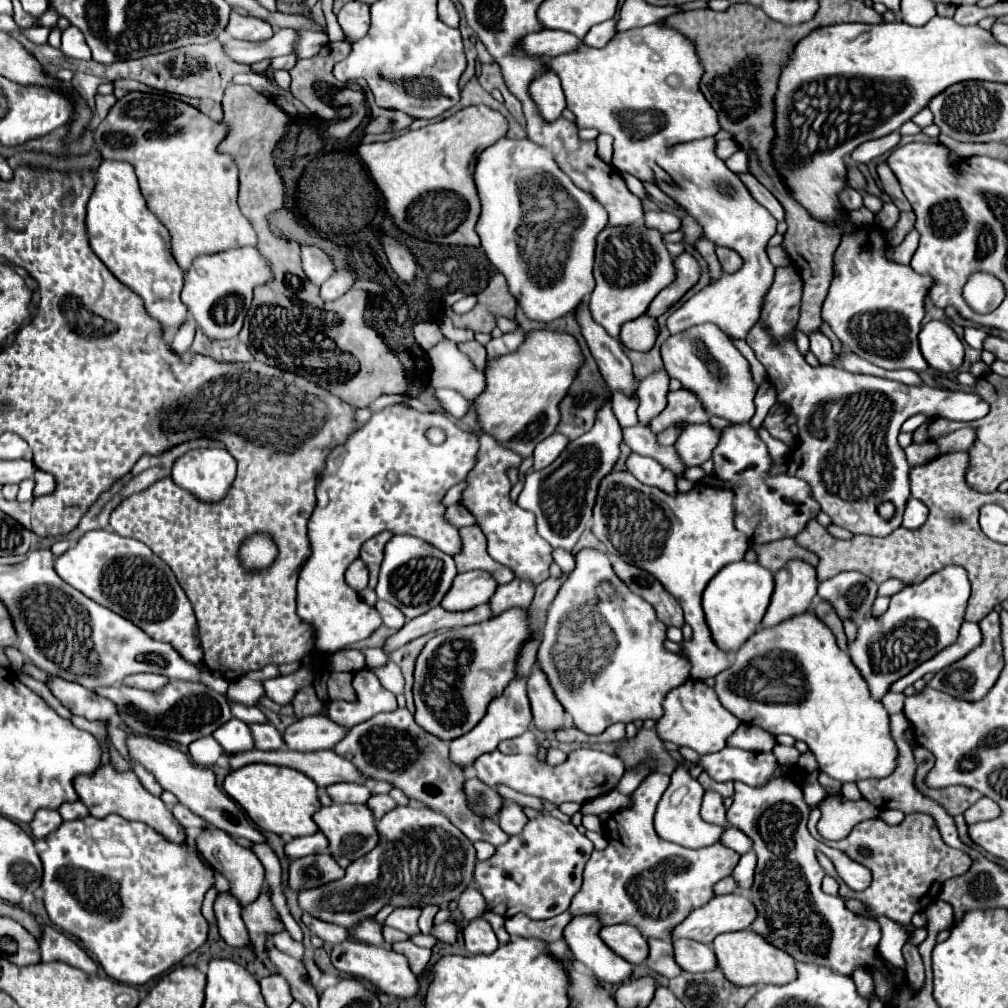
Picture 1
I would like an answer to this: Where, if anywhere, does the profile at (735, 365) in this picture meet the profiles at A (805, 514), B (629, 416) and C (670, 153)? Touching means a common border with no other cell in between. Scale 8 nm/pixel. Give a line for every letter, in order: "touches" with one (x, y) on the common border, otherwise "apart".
A: touches (739, 422)
B: apart
C: touches (702, 323)

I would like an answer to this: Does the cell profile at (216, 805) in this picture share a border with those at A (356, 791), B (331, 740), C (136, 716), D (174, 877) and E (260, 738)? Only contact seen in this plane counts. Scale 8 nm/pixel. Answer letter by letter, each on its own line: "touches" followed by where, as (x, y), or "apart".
A: apart
B: apart
C: touches (149, 736)
D: apart
E: apart

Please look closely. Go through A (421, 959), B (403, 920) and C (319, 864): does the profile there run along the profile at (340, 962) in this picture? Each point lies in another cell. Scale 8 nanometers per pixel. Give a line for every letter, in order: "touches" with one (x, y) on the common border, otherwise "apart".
A: touches (407, 962)
B: apart
C: apart

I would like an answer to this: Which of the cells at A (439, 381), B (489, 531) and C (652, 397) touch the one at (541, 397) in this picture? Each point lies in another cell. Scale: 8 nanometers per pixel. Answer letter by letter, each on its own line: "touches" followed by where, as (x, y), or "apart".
A: touches (484, 387)
B: touches (503, 445)
C: apart

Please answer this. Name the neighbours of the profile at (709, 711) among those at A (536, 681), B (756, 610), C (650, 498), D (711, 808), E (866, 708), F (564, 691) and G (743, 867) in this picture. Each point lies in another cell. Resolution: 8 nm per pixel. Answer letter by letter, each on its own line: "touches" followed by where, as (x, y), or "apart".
A: apart
B: apart
C: touches (697, 679)
D: apart
E: touches (725, 706)
F: touches (665, 696)
G: apart

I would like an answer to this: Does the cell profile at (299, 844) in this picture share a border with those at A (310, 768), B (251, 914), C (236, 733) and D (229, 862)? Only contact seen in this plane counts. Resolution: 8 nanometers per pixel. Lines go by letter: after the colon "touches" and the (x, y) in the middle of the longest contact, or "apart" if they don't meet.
A: apart
B: apart
C: apart
D: apart

